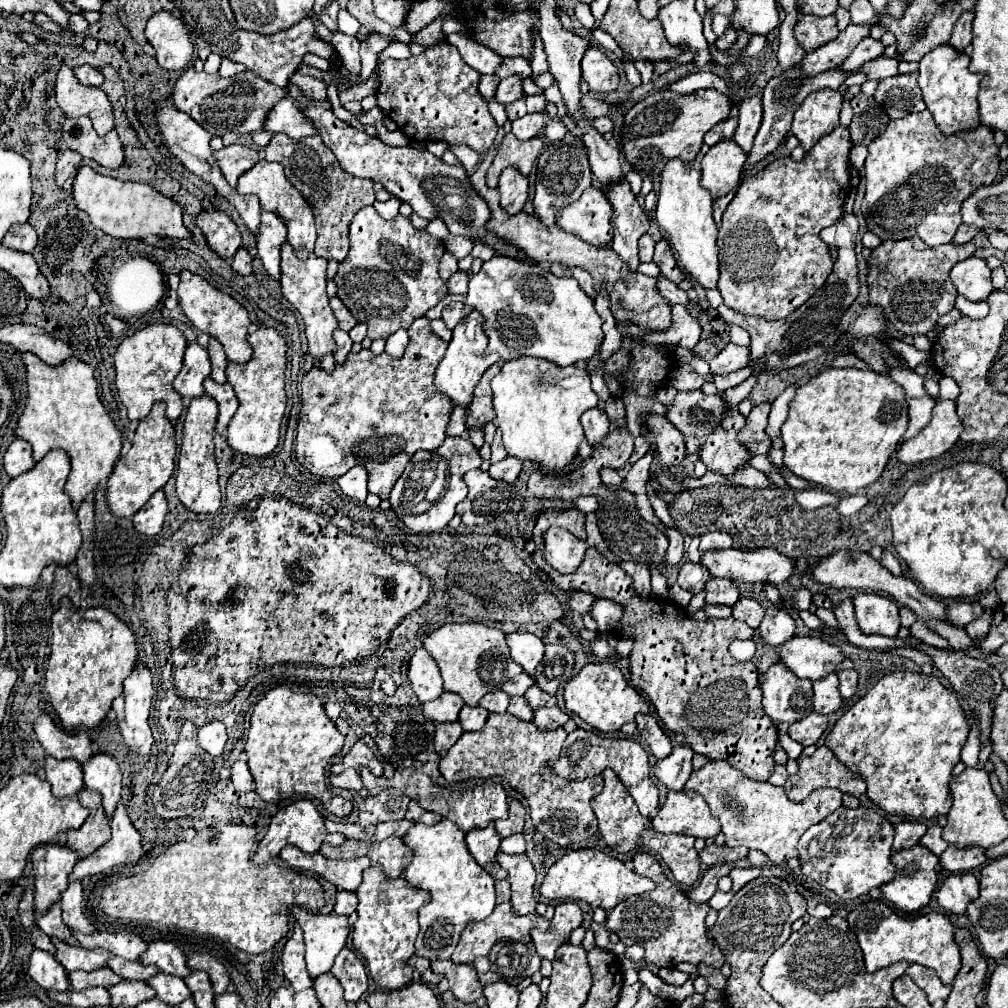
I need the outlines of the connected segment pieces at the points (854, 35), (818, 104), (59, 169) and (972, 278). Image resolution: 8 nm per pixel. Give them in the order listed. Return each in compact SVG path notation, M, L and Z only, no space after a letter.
M874 16L872 24L848 24L848 28L842 30L836 40L816 48L814 52L802 58L802 72L814 76L840 66L850 56L850 52L858 46L858 42L870 36L872 26L876 24L880 24L880 16Z
M818 90L806 96L806 100L794 112L792 134L808 152L822 136L832 132L840 124L842 94L836 90Z
M64 150L64 152L60 154L58 164L56 164L56 184L58 184L60 188L64 186L64 182L66 182L70 176L74 176L74 172L76 172L80 160L82 160L82 156L78 156L78 154L72 152L72 150Z
M976 256L958 262L950 276L958 294L966 296L968 300L986 300L994 290L991 270L986 266L986 260Z

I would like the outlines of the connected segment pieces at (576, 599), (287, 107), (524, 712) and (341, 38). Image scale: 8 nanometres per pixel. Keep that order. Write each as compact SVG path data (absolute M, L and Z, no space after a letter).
M576 592L576 594L568 594L568 606L570 606L570 610L574 610L574 612L578 612L578 614L586 614L586 612L590 612L590 606L592 606L592 602L594 602L596 598L592 596L592 594L586 594L586 592Z
M286 96L268 112L268 120L264 120L262 130L270 130L274 134L282 132L290 138L302 138L302 136L316 136L318 130L308 122L308 118L296 108L296 100L292 96Z
M514 696L514 698L510 698L508 714L516 716L518 720L526 720L526 722L530 722L530 720L532 720L532 716L534 716L534 710L528 706L528 702L526 702L524 698Z
M313 10L307 17L314 21L318 36L336 48L336 54L340 56L342 66L348 70L348 74L358 76L360 74L360 54L358 54L360 42L356 40L356 36L346 36L339 31L330 32Z

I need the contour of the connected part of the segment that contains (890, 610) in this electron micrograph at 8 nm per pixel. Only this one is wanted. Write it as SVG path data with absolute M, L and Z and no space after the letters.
M860 592L854 596L858 628L862 634L896 636L900 628L898 606L892 598L878 596L874 592Z

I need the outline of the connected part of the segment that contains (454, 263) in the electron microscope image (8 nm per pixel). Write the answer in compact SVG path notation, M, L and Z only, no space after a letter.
M444 254L442 260L440 260L440 278L444 282L448 282L448 278L458 270L458 260L452 256L452 254Z

